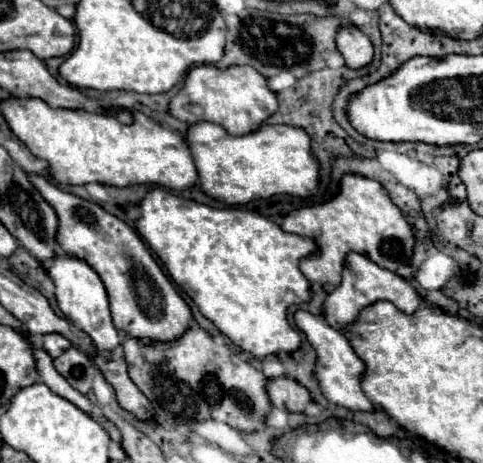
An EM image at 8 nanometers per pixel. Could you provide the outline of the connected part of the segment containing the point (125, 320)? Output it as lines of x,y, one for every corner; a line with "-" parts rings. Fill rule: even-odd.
29,174
29,180
57,212
57,244
67,254
85,260
101,276
107,288
115,328
121,328
129,336
145,342
177,340
189,328
187,322
193,318
191,310
157,266
139,234
99,204
63,192
45,176

